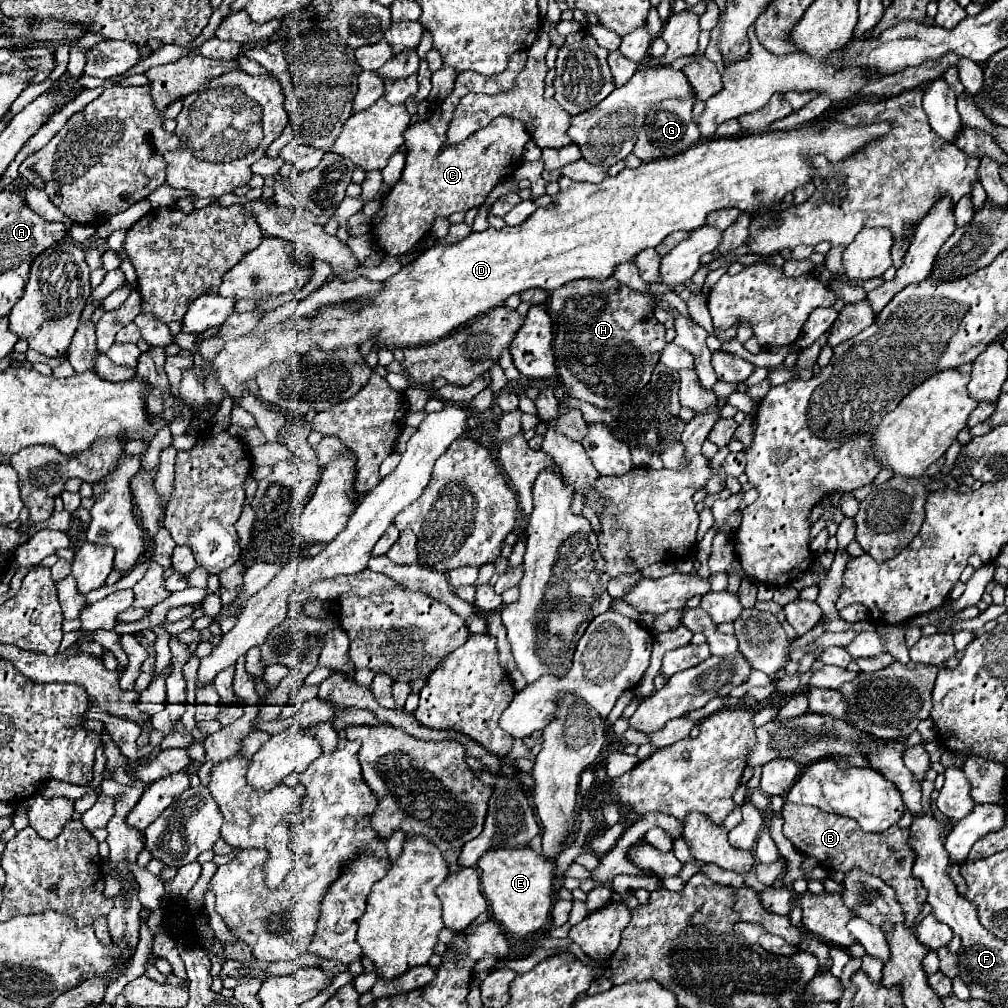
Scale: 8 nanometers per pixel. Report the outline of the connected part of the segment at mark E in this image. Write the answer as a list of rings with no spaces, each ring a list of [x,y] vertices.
[[[530,847],[526,849],[498,849],[488,851],[478,861],[480,881],[488,899],[492,917],[500,923],[508,937],[526,939],[538,933],[548,921],[552,907],[552,863],[536,855]]]

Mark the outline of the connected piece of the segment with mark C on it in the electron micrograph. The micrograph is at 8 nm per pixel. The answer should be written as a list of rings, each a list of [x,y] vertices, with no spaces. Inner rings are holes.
[[[526,51],[514,53],[506,71],[500,75],[480,75],[474,71],[462,71],[456,77],[452,93],[438,103],[430,117],[416,121],[402,135],[406,141],[406,167],[400,181],[390,189],[382,201],[382,217],[374,225],[374,235],[378,247],[388,255],[402,255],[410,251],[432,227],[436,217],[450,217],[456,211],[468,211],[480,207],[492,187],[506,177],[512,177],[518,165],[522,165],[522,151],[530,139],[524,123],[520,119],[500,115],[488,127],[476,131],[466,141],[458,145],[446,145],[446,129],[454,111],[454,105],[470,91],[478,93],[502,93],[516,85],[518,73],[526,65]]]

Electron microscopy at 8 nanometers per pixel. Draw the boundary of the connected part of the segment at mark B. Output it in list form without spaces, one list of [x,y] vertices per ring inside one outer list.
[[[784,803],[782,809],[784,819],[784,837],[792,841],[792,845],[802,851],[804,855],[816,857],[820,865],[832,871],[848,871],[852,867],[860,867],[866,873],[872,873],[880,877],[886,885],[894,887],[898,903],[904,911],[904,925],[912,927],[916,917],[922,911],[922,905],[926,903],[926,889],[918,885],[918,881],[912,877],[912,853],[906,845],[906,837],[910,829],[890,827],[882,833],[866,833],[858,827],[854,819],[838,817],[834,813],[824,813],[818,807],[812,805],[796,805],[796,803]]]

